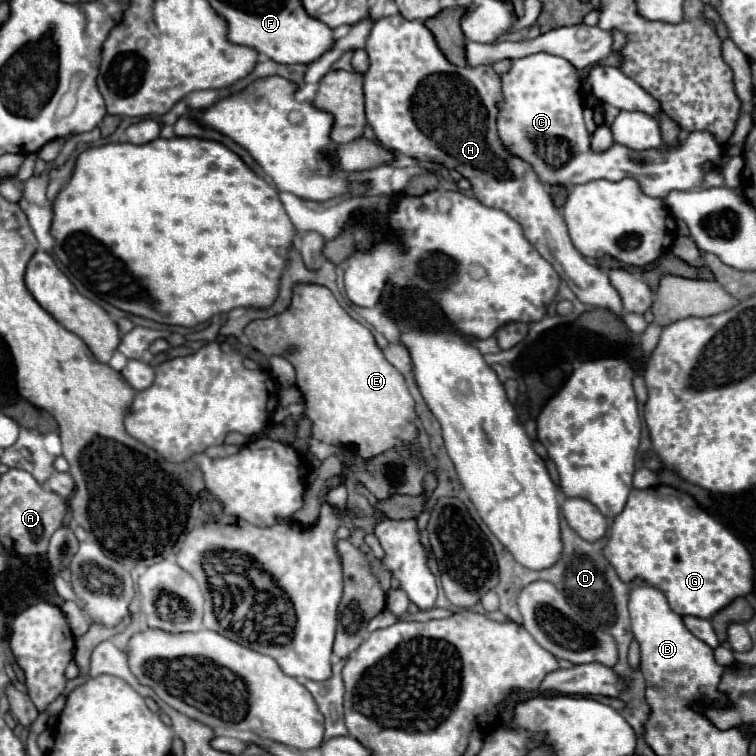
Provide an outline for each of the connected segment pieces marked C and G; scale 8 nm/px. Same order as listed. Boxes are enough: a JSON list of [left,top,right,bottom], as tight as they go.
[[497,52,727,198],[603,486,755,618]]

